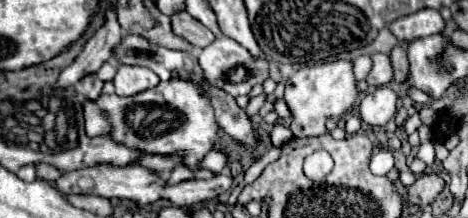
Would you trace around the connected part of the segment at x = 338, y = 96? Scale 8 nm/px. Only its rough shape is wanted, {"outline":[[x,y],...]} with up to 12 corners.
{"outline":[[351,60],[297,70],[285,86],[297,138],[327,134],[359,88]]}

